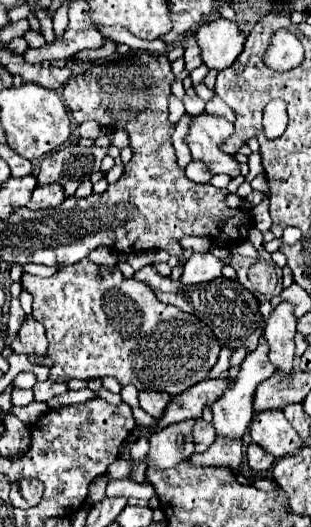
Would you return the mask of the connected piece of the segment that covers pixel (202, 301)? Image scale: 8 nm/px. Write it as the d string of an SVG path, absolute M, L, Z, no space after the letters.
M145 266L145 268L137 270L133 278L151 286L155 296L163 304L177 306L183 312L189 312L189 314L197 316L199 320L203 320L213 330L217 340L223 346L227 346L231 352L235 352L239 348L245 348L247 352L253 352L259 346L259 342L263 338L263 330L265 330L265 318L259 312L257 296L253 292L249 292L247 288L243 288L239 284L239 280L229 280L229 278L221 276L221 278L215 278L211 282L205 282L205 284L183 286L179 282L173 282L173 280L165 278L165 276L159 276L153 266Z

